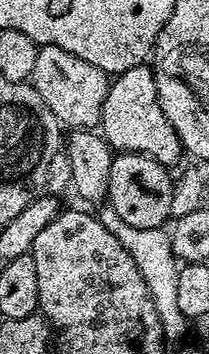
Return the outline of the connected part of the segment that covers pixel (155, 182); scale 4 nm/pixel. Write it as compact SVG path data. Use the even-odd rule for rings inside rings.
M133 151L117 154L110 165L108 177L107 206L127 221L134 225L134 229L154 229L164 227L167 219L172 215L172 189L174 179L169 168L163 167L148 155L139 155Z

